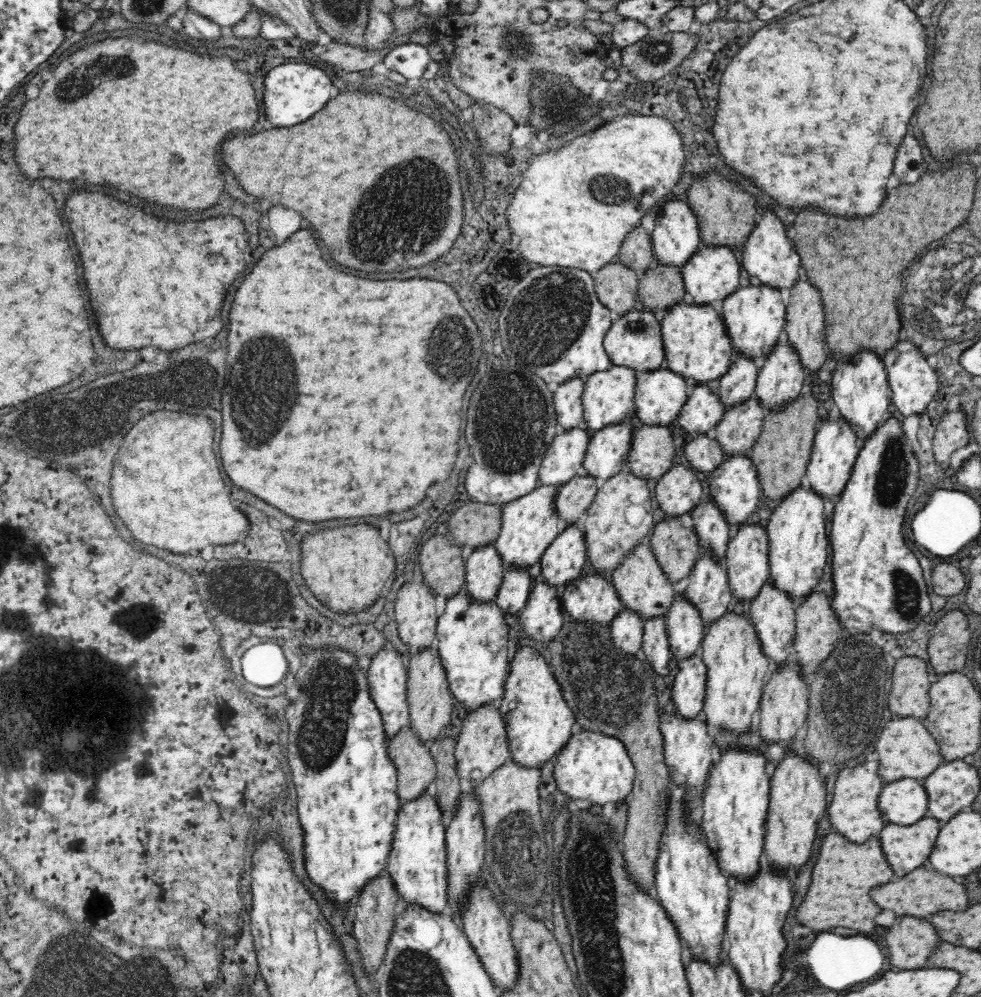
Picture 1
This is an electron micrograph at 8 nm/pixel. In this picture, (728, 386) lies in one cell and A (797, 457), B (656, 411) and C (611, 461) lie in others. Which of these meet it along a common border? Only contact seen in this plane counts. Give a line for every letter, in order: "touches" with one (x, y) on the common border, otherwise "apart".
A: apart
B: apart
C: apart

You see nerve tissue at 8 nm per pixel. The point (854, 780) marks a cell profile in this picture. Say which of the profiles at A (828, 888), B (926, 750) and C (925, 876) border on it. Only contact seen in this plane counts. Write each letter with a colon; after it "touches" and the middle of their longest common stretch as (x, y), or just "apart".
A: touches (854, 841)
B: touches (879, 774)
C: apart

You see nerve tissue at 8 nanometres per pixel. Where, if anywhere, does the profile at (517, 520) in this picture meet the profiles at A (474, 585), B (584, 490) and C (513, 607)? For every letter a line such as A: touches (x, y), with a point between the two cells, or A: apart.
A: touches (499, 556)
B: touches (556, 511)
C: touches (517, 568)

